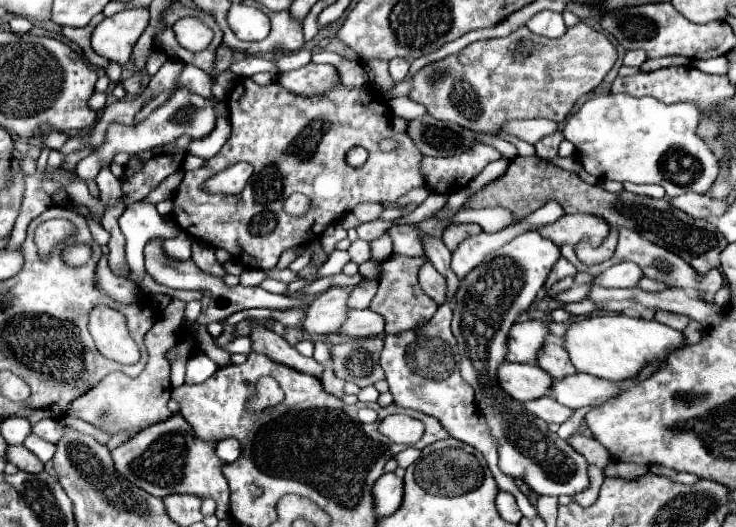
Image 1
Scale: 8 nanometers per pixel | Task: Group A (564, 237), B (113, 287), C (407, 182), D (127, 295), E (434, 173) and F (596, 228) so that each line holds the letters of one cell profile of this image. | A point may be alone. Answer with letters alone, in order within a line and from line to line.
A F
B D
C
E

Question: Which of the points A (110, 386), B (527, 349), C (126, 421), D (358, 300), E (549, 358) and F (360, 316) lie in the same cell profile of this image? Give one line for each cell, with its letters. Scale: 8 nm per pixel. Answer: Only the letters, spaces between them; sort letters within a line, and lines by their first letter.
A C
B
D
E
F

